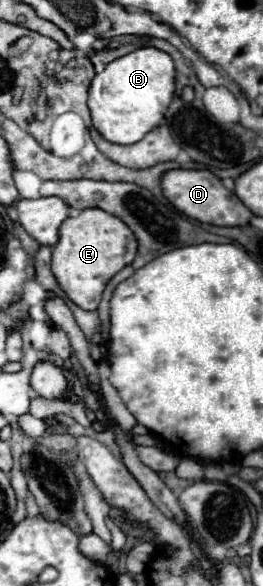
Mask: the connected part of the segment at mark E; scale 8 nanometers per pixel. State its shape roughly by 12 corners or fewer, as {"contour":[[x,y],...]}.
{"contour":[[101,208],[69,216],[53,274],[83,310],[137,254],[129,226]]}

